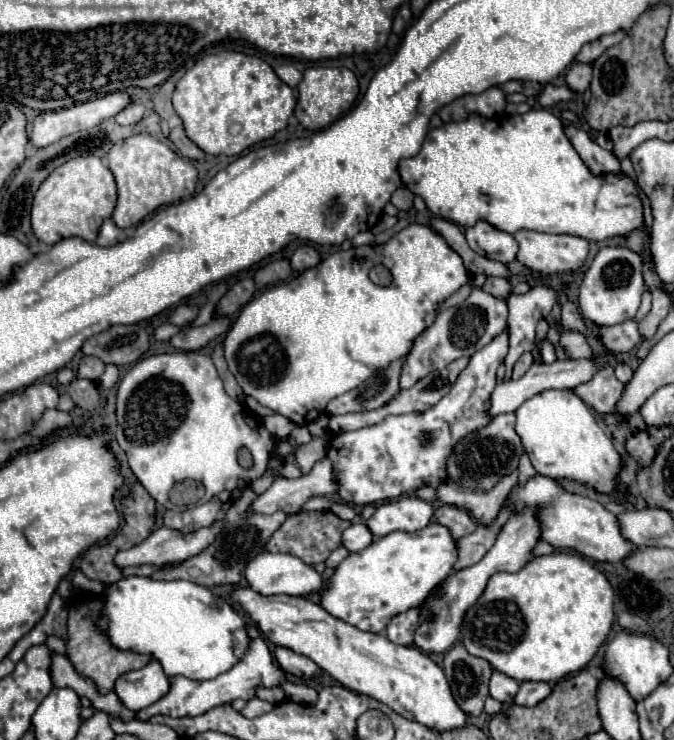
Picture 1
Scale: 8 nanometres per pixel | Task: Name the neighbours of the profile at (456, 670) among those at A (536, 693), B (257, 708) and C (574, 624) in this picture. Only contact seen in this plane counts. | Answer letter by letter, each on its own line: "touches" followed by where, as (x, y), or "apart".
A: apart
B: apart
C: touches (475, 656)

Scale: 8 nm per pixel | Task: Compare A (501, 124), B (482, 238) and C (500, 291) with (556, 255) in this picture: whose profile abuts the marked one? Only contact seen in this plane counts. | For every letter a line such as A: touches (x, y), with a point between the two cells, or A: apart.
A: touches (552, 233)
B: touches (518, 245)
C: apart

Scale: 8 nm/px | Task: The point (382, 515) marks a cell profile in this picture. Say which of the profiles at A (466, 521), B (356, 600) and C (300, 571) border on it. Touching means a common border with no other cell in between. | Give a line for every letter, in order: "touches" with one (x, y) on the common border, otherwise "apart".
A: touches (433, 512)
B: touches (404, 531)
C: apart

